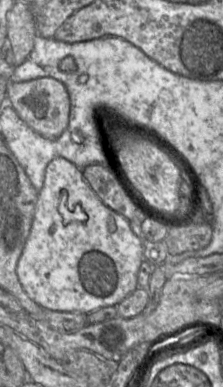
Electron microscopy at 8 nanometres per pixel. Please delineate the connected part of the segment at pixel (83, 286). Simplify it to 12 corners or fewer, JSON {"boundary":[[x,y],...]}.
{"boundary":[[47,165],[16,274],[88,315],[138,288],[144,239]]}

